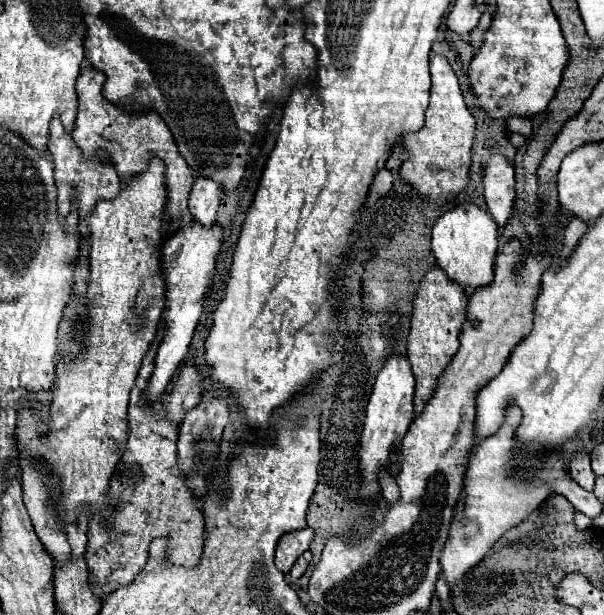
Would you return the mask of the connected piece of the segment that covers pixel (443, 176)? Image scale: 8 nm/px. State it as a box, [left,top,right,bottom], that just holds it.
[400,54,476,204]

